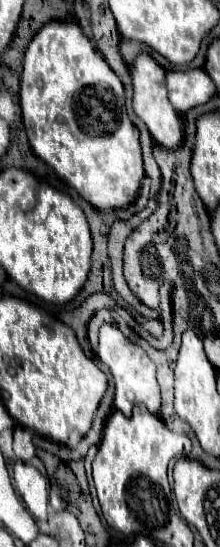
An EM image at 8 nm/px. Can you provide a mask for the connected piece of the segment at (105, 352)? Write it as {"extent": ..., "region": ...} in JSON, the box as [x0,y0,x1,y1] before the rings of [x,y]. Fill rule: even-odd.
{"extent":[97,325,159,417],"region":[[[103,325],[99,329],[97,357],[101,363],[105,363],[109,367],[109,371],[113,375],[113,381],[115,381],[113,407],[115,409],[119,409],[125,417],[129,417],[133,405],[143,403],[149,409],[149,413],[159,413],[159,385],[155,379],[155,365],[139,345],[133,345],[127,337],[123,337],[119,327]]]}

